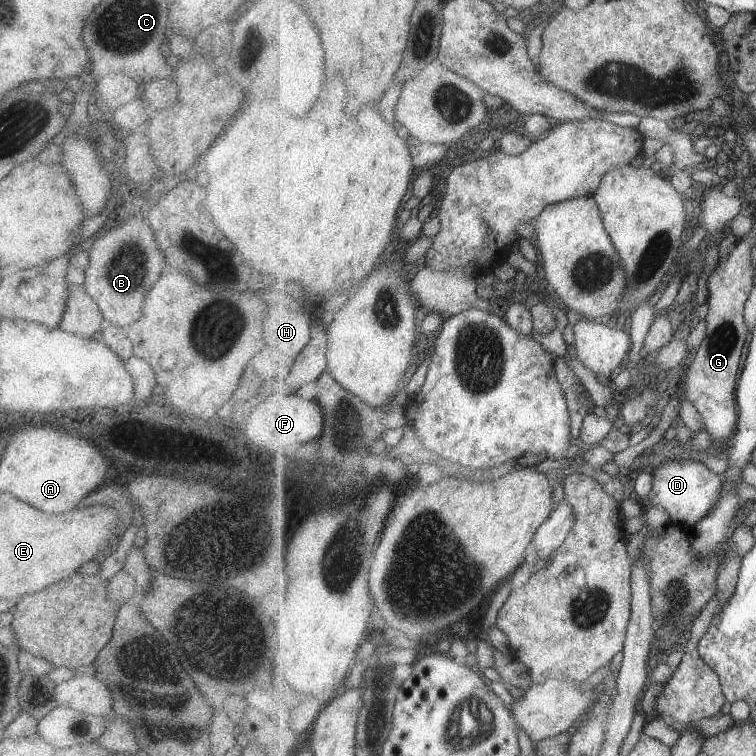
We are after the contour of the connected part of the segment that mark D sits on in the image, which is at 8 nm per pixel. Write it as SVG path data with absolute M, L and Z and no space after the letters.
M667 460L653 470L653 473L655 480L647 498L648 503L651 506L663 506L671 515L673 523L682 524L688 529L703 520L705 516L709 516L723 498L723 477L699 461Z

